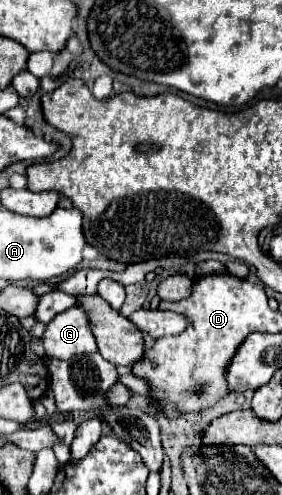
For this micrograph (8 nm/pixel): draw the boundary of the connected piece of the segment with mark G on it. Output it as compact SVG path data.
M73 307L59 313L45 329L43 337L45 355L53 359L71 359L81 353L95 353L97 343L91 333L91 323L83 309Z

